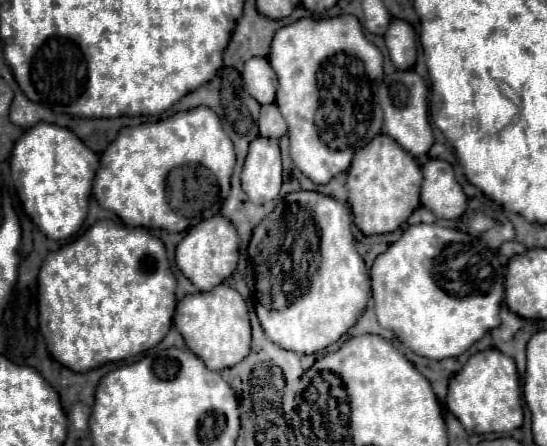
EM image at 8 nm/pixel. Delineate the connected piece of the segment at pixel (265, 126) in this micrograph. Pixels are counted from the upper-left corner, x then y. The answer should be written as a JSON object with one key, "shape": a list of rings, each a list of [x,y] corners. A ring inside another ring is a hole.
{"shape":[[[269,103],[269,105],[261,107],[259,133],[261,133],[261,137],[275,137],[275,139],[279,139],[287,133],[287,123],[285,123],[285,119],[279,113],[275,103]]]}

